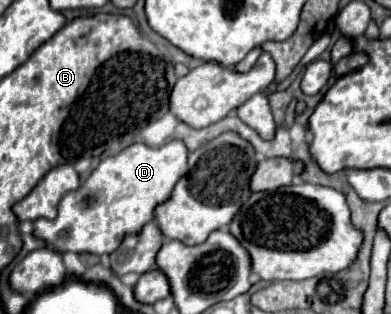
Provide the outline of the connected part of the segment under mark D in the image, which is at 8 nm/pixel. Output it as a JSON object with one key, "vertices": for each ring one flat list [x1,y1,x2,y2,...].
{"vertices":[[174,139,168,141,160,147,148,147,144,143,134,143,126,149,122,149,118,155,106,157,94,171,92,175,86,179,84,185,80,185,76,191,68,193,60,205,58,205,58,215,56,219,36,219,34,221,34,231,32,235,36,239,46,241,46,247,58,251,58,253,92,253,92,255,104,255,104,253,112,253,118,249,122,237,126,233,140,233,140,229,154,219,154,207,158,203,164,203,176,181,188,171,186,167,186,157,188,157,188,149,182,141]]}

